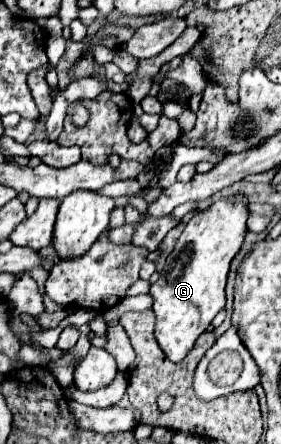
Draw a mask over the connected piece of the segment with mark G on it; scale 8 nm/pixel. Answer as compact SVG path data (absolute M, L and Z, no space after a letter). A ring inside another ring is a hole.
M236 196L234 200L222 198L208 210L198 212L186 224L184 232L176 240L174 250L166 258L158 282L150 288L150 294L154 296L152 310L156 312L154 334L160 348L172 362L186 358L198 336L206 332L212 318L224 308L226 274L230 270L232 258L244 242L246 220L248 202L244 196Z

